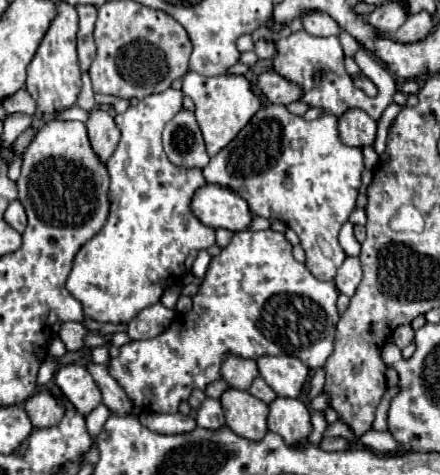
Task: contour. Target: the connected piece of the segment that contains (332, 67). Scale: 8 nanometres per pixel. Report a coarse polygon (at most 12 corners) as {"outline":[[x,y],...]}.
{"outline":[[305,29],[275,43],[273,69],[303,87],[301,101],[335,117],[359,107],[379,119],[396,84],[357,89],[337,37]]}

